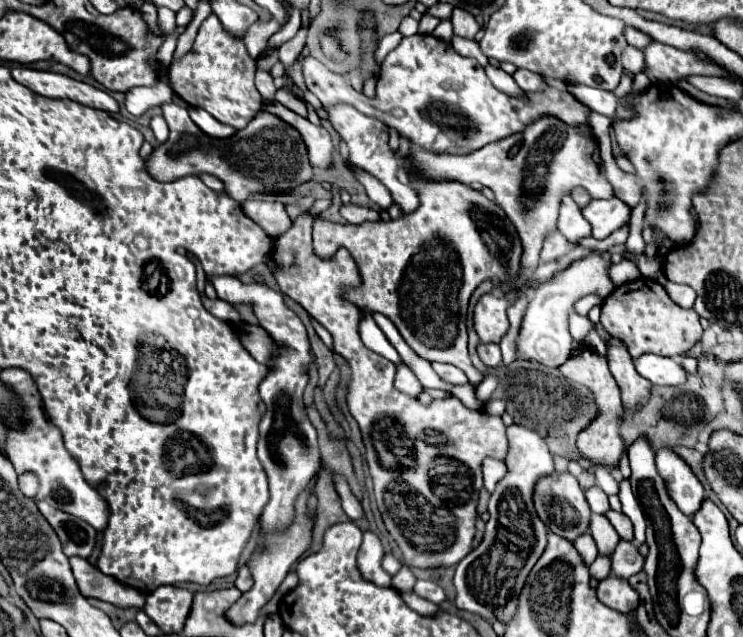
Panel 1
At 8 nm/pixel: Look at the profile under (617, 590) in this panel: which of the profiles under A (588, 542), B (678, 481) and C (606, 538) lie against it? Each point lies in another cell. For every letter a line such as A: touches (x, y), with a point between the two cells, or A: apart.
A: apart
B: apart
C: apart

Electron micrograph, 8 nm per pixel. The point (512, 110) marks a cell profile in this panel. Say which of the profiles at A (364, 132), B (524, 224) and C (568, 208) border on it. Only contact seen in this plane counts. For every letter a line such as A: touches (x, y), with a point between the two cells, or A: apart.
A: touches (360, 112)
B: touches (494, 141)
C: apart

